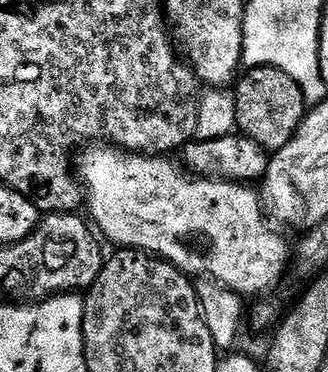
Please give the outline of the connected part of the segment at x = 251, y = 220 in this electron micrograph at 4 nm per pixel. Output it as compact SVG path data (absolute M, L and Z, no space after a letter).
M103 144L104 146L92 146L89 148L88 151L85 152L84 155L80 158L80 170L78 166L78 178L79 181L82 183L83 189L86 191L86 210L88 206L88 210L90 213L92 213L91 221L94 223L95 229L99 231L101 235L102 233L105 234L106 237L109 238L110 241L113 242L113 247L116 248L127 248L129 250L143 250L157 258L164 259L165 262L168 262L172 266L177 266L179 270L183 274L187 274L191 276L193 279L196 280L208 280L211 279L211 281L219 282L221 286L224 286L227 288L227 290L233 290L235 294L241 295L241 296L249 296L248 294L264 294L267 292L267 290L272 290L275 288L276 285L279 284L280 281L284 278L284 273L288 270L288 246L286 243L283 242L282 239L279 238L278 235L275 234L274 231L268 230L268 222L266 219L264 219L264 210L262 207L260 207L260 202L262 203L262 198L259 193L256 194L254 191L252 191L253 187L251 185L245 184L243 182L225 182L218 178L206 178L206 177L200 177L200 176L193 176L191 173L186 172L185 167L183 165L175 166L174 163L171 162L171 157L168 156L153 156L151 153L148 152L129 152L127 149L119 150L121 147L116 144Z

